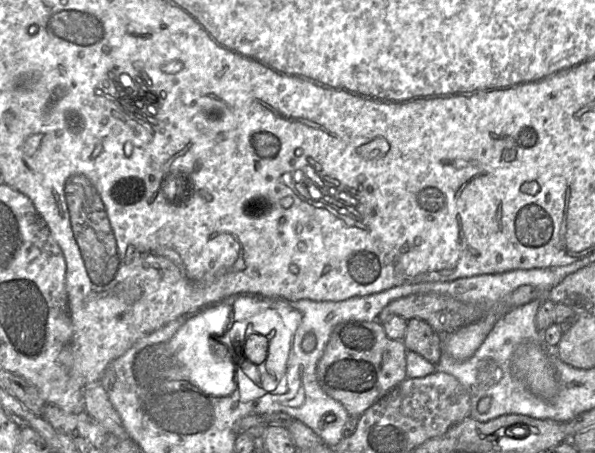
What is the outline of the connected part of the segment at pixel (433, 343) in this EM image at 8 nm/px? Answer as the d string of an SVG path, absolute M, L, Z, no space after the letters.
M413 318L407 320L403 338L406 349L414 351L433 364L442 355L442 334L436 332L427 322Z

